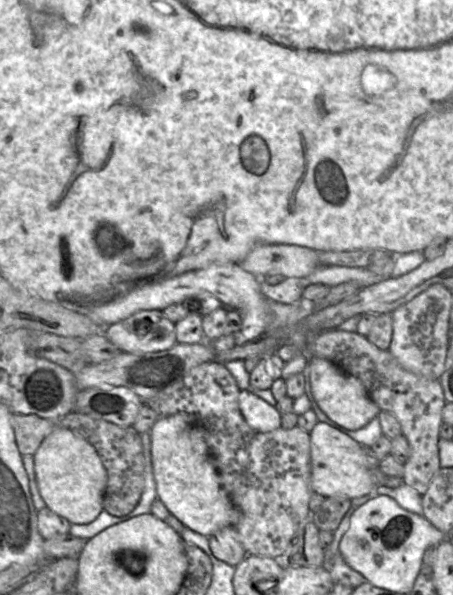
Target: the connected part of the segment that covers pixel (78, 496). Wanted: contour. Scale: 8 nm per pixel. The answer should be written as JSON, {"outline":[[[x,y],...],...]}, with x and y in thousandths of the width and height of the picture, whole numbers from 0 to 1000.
{"outline":[[[124,719],[88,746],[75,770],[86,829],[102,850],[157,881],[196,881],[230,857],[236,793],[212,756],[155,723]]]}

